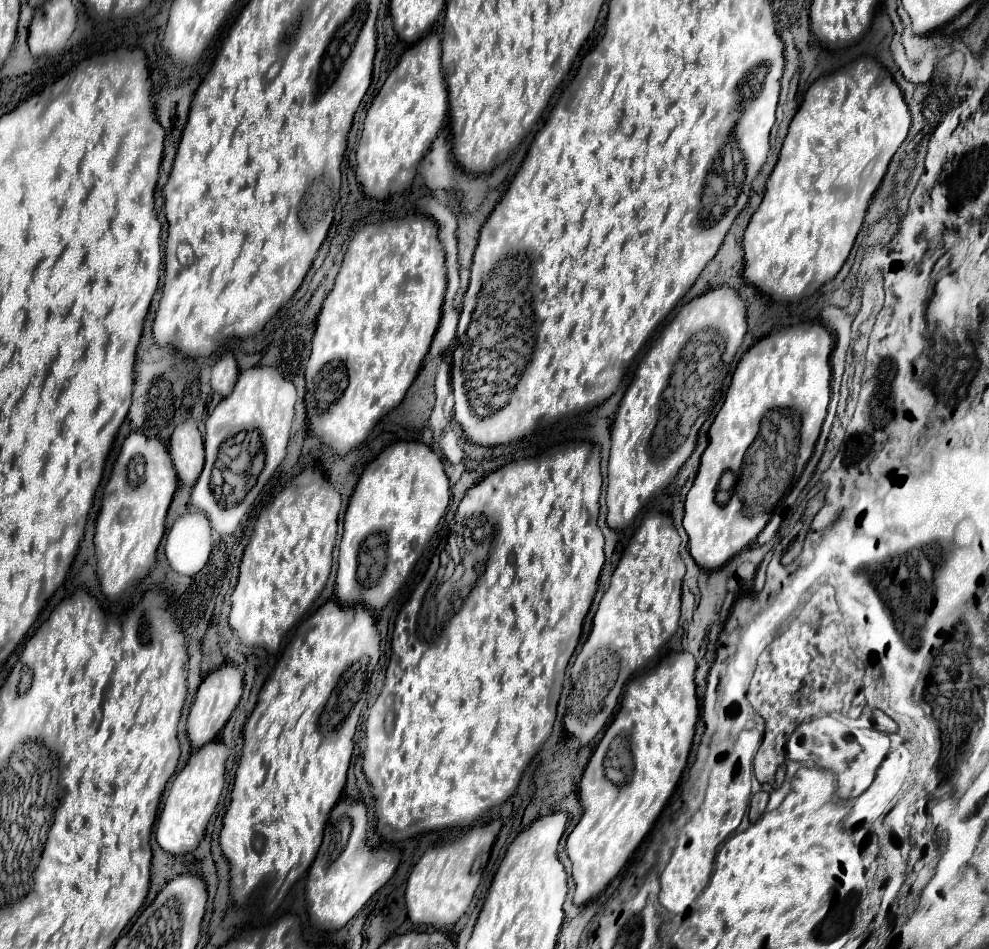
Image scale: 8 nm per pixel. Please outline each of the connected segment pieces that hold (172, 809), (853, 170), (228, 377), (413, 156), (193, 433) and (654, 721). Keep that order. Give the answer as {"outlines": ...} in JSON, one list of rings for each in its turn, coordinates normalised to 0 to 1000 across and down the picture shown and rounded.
{"outlines":[[[[211,781],[207,787],[203,787],[191,798],[183,817],[177,819],[157,871],[157,884],[165,897],[173,901],[187,901],[199,895],[228,827],[230,798],[232,789],[223,781]]],[[[869,62],[867,66],[860,66],[856,71],[852,71],[850,75],[844,75],[844,77],[838,77],[834,81],[828,81],[814,98],[814,104],[808,113],[808,117],[804,119],[800,132],[798,132],[798,138],[796,138],[796,144],[792,149],[792,155],[790,155],[790,161],[788,161],[788,170],[776,191],[776,199],[774,199],[774,208],[767,216],[767,220],[761,224],[757,237],[755,237],[755,243],[753,243],[753,250],[751,250],[751,262],[753,262],[753,294],[763,300],[767,307],[776,309],[776,311],[788,311],[788,313],[808,313],[816,302],[822,300],[822,307],[828,305],[832,298],[840,296],[848,283],[852,281],[862,256],[865,256],[865,250],[873,237],[873,229],[875,229],[875,222],[879,218],[879,212],[885,203],[885,199],[889,197],[895,180],[897,180],[897,174],[901,170],[901,165],[905,163],[905,159],[909,157],[909,153],[915,149],[917,140],[919,140],[919,132],[921,132],[921,121],[919,121],[919,113],[917,109],[913,106],[913,98],[911,94],[905,90],[901,77],[897,73],[893,73],[887,64],[883,62]]],[[[225,372],[215,385],[213,410],[219,412],[223,418],[232,416],[236,412],[236,406],[240,404],[240,395],[242,395],[242,389],[240,389],[238,376],[234,372]]],[[[440,35],[430,37],[418,50],[414,50],[401,71],[393,77],[387,92],[383,94],[375,115],[371,117],[369,132],[365,138],[365,149],[361,155],[361,191],[367,195],[369,205],[387,210],[395,203],[405,203],[416,197],[420,187],[420,176],[434,159],[436,151],[444,142],[448,128],[452,123],[452,90],[446,75],[446,41]]],[[[189,442],[187,446],[177,450],[171,463],[171,479],[173,479],[175,492],[179,494],[181,511],[195,513],[207,488],[205,463],[197,444]]],[[[678,688],[658,711],[634,722],[626,751],[602,787],[585,825],[589,861],[573,882],[583,933],[581,954],[592,954],[608,941],[660,871],[695,806],[705,756],[699,688]]]]}

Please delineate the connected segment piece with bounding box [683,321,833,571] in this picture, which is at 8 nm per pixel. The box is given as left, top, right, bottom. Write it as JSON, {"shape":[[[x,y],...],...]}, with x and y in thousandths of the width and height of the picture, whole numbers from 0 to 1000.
{"shape":[[[808,340],[808,342],[800,342],[794,345],[786,351],[778,351],[776,355],[771,355],[769,359],[765,359],[747,380],[737,412],[733,416],[731,429],[727,431],[723,444],[719,446],[717,452],[717,471],[713,473],[711,482],[709,482],[709,490],[707,490],[707,498],[705,505],[699,513],[699,517],[695,519],[695,528],[693,528],[693,545],[691,545],[691,555],[697,564],[697,583],[699,587],[705,591],[707,597],[723,602],[727,597],[731,597],[739,587],[743,587],[749,579],[753,579],[755,574],[759,574],[765,564],[769,562],[769,557],[776,553],[776,549],[780,547],[780,543],[753,543],[751,532],[733,532],[727,534],[723,530],[723,515],[727,509],[727,503],[731,501],[731,496],[741,494],[741,492],[749,492],[751,479],[757,473],[757,469],[761,467],[761,463],[765,460],[767,454],[767,446],[769,439],[774,437],[776,431],[780,429],[800,429],[806,431],[810,435],[810,465],[808,465],[808,484],[806,484],[806,501],[812,496],[812,492],[816,490],[824,465],[830,456],[830,448],[832,442],[836,437],[836,427],[838,427],[838,404],[840,404],[840,387],[838,387],[838,374],[840,374],[840,366],[842,366],[842,357],[838,353],[838,349],[830,342],[830,340]]]}

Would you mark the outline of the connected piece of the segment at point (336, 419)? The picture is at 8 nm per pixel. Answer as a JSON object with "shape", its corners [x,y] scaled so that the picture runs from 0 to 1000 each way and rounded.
{"shape":[[[422,224],[407,229],[399,237],[371,235],[355,252],[339,300],[321,334],[314,376],[308,387],[312,450],[316,458],[331,467],[341,479],[351,479],[357,471],[365,469],[379,446],[407,423],[444,342],[450,305],[450,267],[446,262],[442,235],[436,229]]]}

